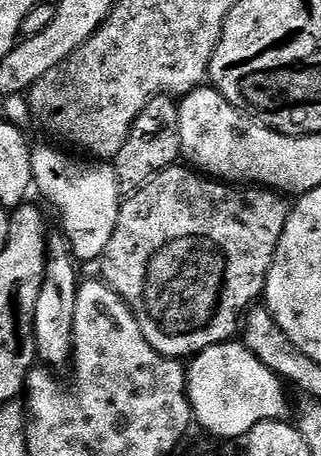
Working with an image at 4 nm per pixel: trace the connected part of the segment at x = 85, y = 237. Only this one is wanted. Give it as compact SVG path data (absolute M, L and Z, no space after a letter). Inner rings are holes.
M32 147L32 181L35 190L40 190L56 206L64 222L62 234L72 246L73 256L80 261L96 261L103 255L106 241L110 241L110 233L118 223L122 202L122 188L115 166L108 161L88 162L92 163L79 163L52 147Z

